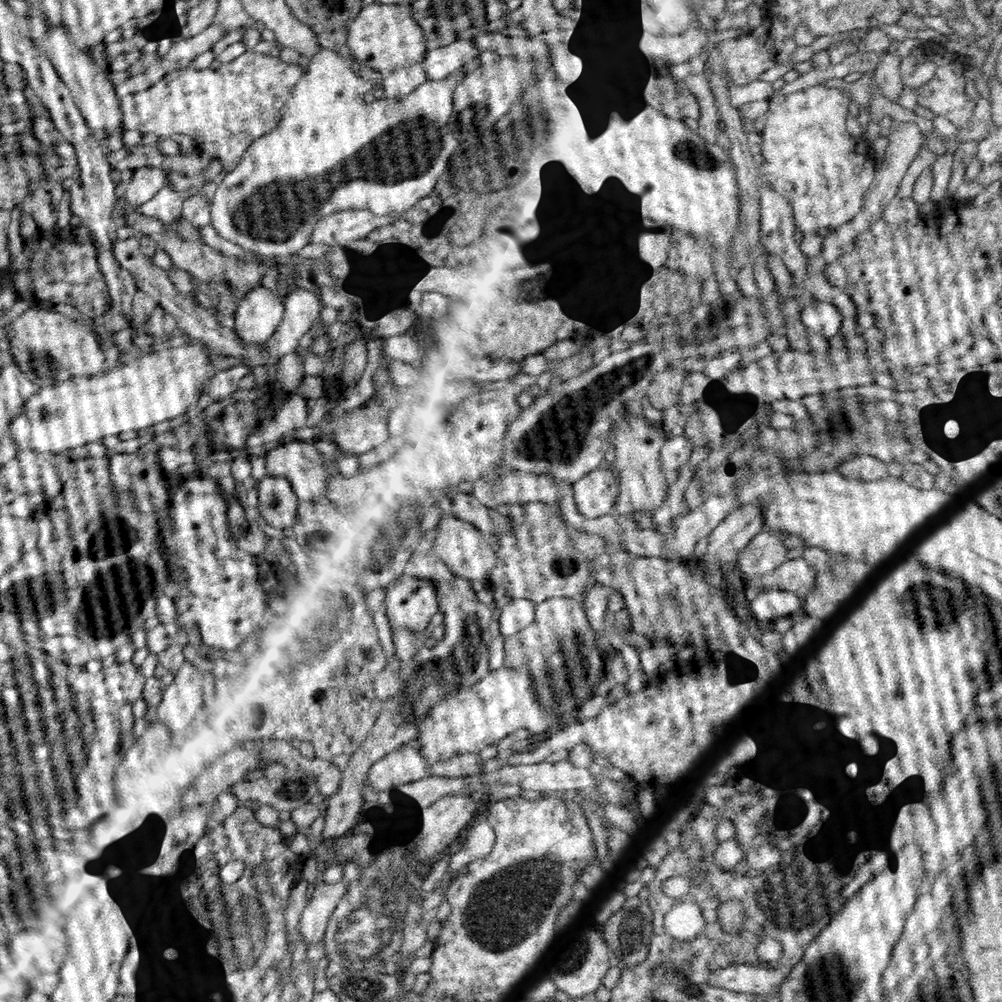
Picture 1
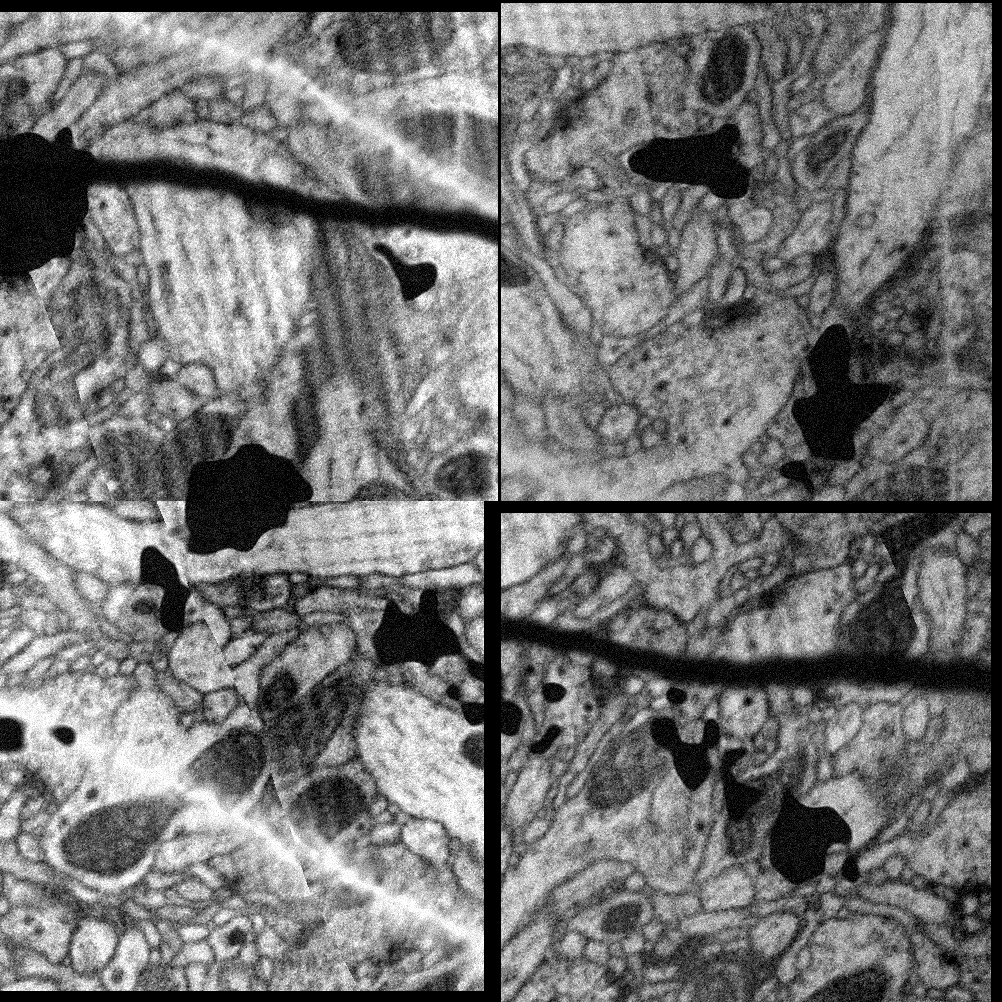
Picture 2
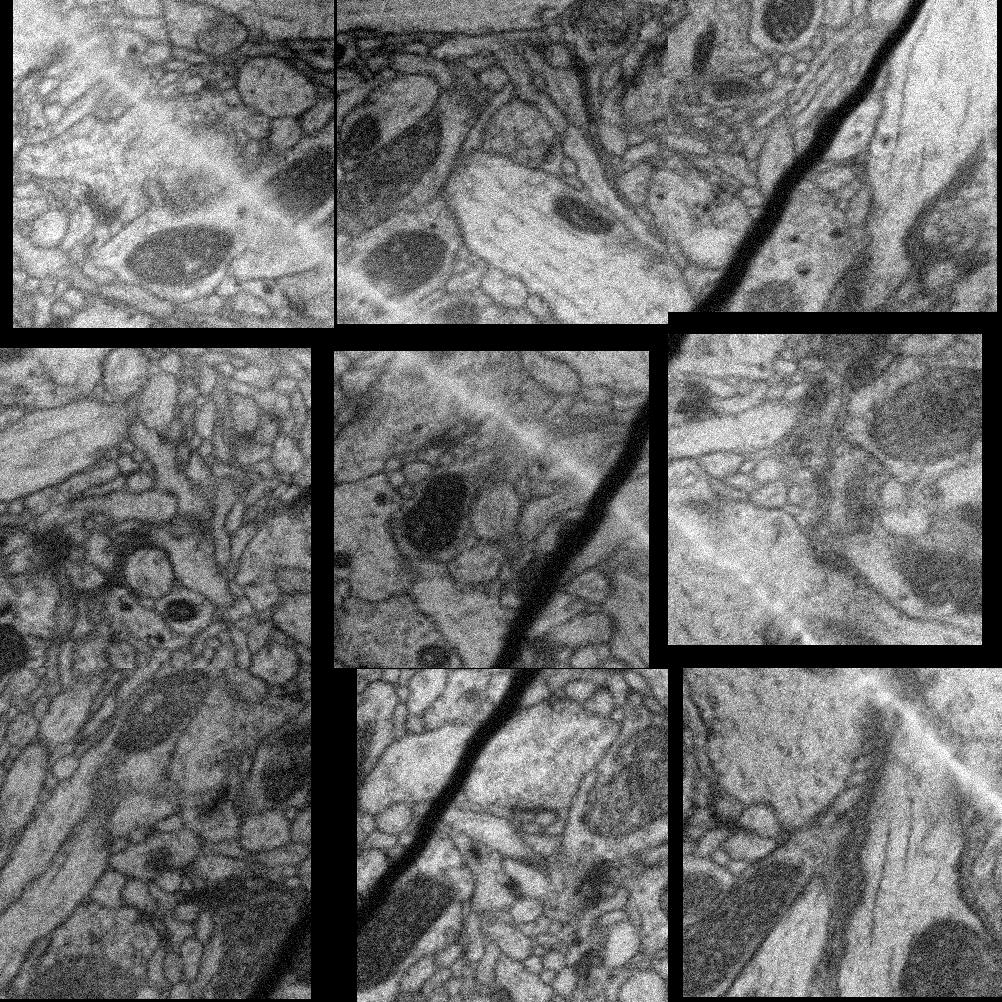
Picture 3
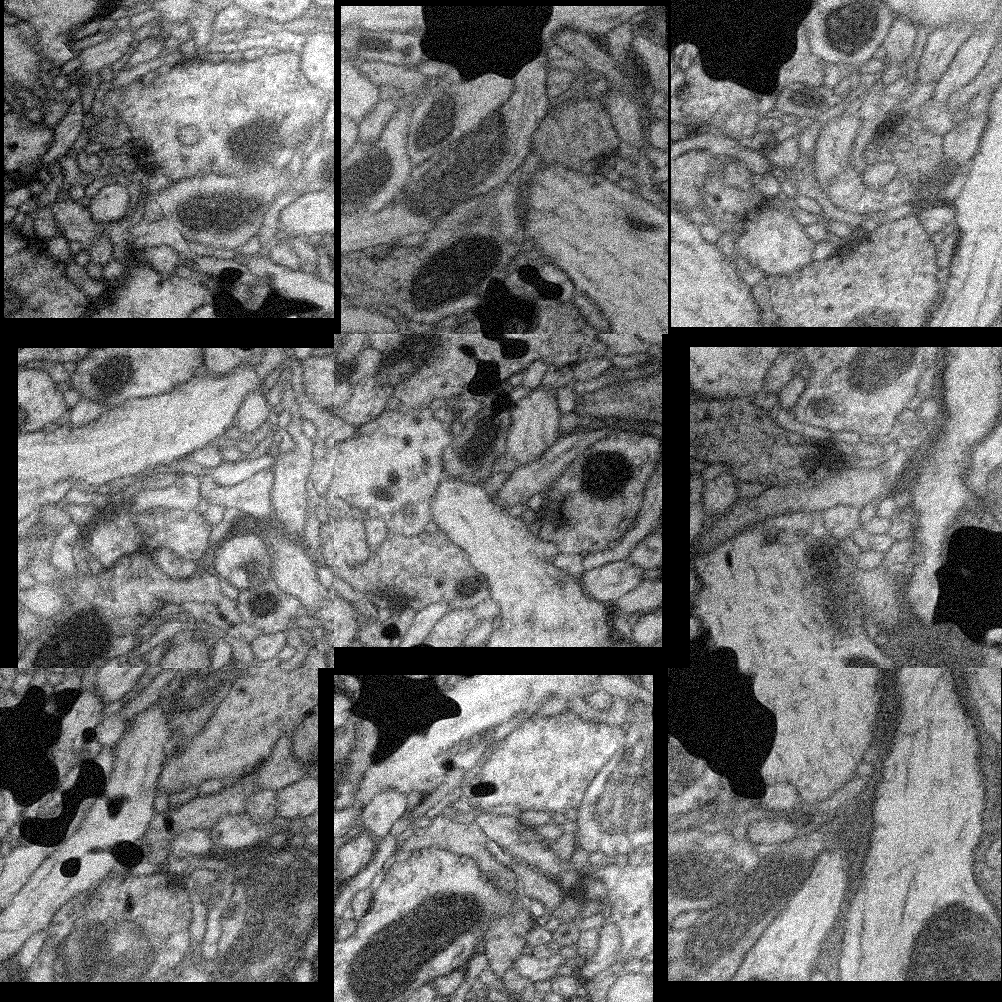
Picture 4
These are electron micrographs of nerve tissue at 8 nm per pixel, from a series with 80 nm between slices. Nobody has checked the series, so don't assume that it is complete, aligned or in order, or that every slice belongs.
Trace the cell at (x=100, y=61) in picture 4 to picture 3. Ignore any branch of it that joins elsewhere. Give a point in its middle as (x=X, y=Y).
(x=79, y=83)

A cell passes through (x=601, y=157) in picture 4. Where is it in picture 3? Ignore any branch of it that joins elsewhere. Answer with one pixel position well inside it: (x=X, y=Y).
(x=519, y=131)

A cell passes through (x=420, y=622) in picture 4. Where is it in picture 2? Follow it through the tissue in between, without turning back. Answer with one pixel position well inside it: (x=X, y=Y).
(x=845, y=724)

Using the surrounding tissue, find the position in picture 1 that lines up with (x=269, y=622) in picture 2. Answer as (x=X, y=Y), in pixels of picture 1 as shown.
(x=466, y=43)

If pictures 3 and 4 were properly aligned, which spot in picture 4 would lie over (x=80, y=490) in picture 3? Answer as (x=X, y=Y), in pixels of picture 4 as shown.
(x=172, y=476)

